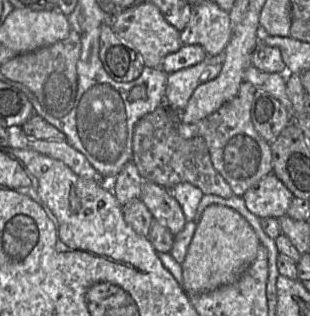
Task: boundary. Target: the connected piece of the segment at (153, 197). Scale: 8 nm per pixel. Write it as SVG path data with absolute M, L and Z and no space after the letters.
M143 181L140 199L153 218L165 225L175 236L185 226L186 219L178 201L170 190L149 181Z

